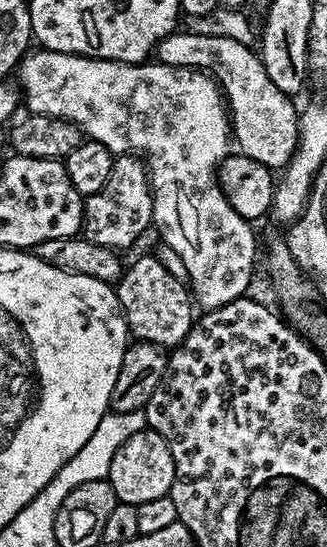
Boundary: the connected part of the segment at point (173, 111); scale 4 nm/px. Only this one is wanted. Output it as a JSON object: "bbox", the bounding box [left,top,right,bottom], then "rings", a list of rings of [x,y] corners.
{"bbox":[17,47,258,310],"rings":[[[38,47],[27,52],[18,62],[17,77],[29,112],[63,117],[77,125],[89,140],[104,143],[112,154],[126,155],[131,151],[144,154],[146,172],[150,174],[153,228],[158,228],[161,244],[172,247],[172,251],[180,255],[184,267],[188,267],[188,285],[193,300],[199,306],[202,304],[203,310],[224,307],[249,290],[246,288],[254,277],[254,252],[258,249],[254,242],[255,226],[235,211],[218,186],[218,168],[232,149],[232,130],[223,91],[210,73],[159,63],[129,65],[119,61],[101,61],[95,57],[57,53]]]}

